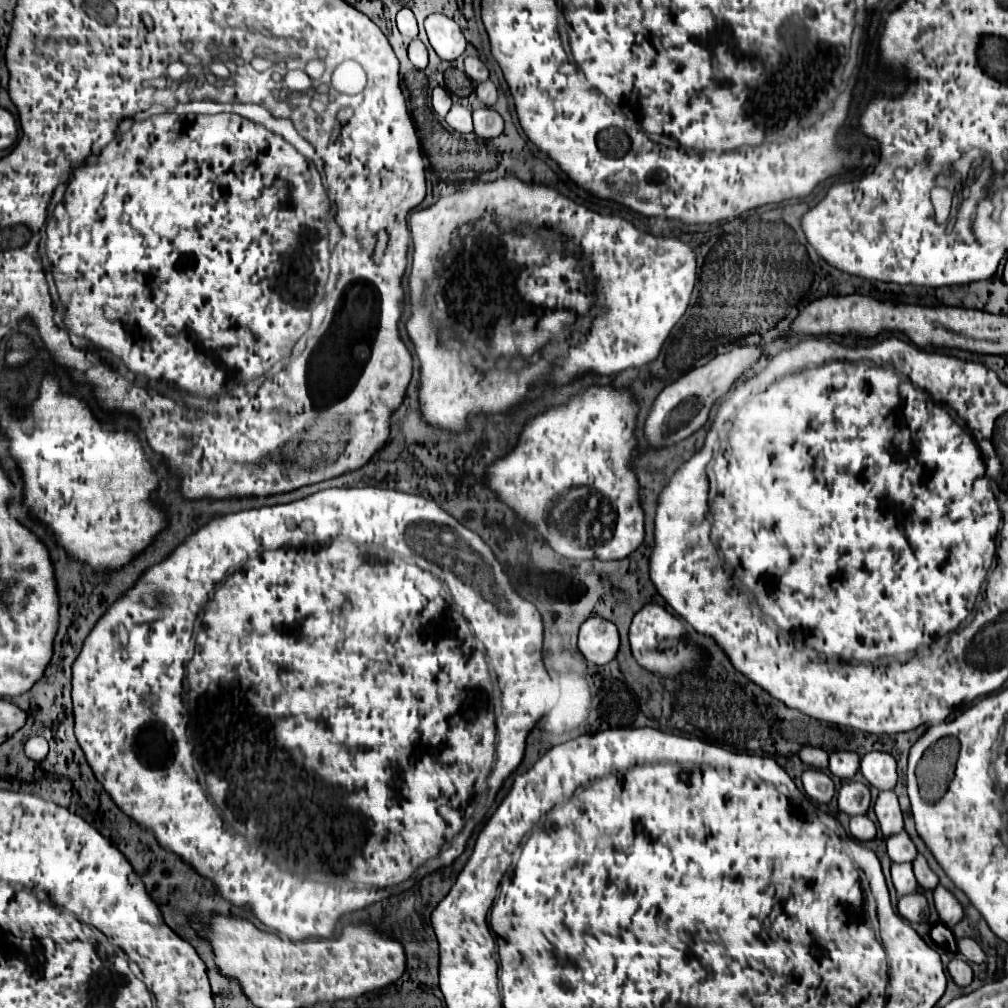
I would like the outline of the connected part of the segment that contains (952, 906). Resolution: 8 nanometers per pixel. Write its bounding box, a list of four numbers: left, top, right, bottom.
[934,886,964,928]

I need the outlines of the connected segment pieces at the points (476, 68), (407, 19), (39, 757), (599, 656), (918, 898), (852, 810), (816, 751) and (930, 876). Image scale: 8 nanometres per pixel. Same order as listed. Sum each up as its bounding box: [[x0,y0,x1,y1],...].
[[464,58,488,82],[396,8,418,38],[26,736,48,762],[578,618,620,664],[898,892,928,924],[838,782,870,816],[800,746,828,770],[914,854,938,890]]

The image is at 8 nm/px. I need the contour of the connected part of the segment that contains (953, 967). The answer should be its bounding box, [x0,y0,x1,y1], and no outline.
[948,958,972,986]

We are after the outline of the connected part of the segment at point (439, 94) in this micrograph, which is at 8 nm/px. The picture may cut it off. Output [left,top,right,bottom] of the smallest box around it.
[432,86,452,118]

